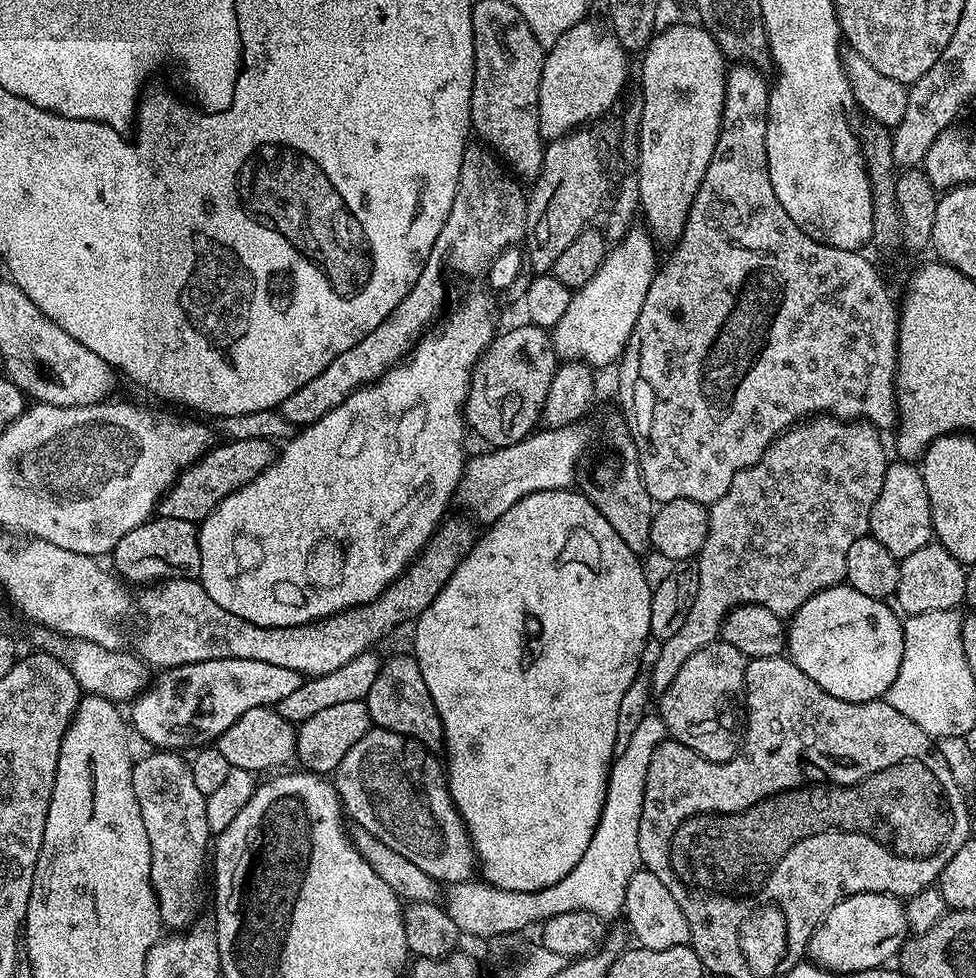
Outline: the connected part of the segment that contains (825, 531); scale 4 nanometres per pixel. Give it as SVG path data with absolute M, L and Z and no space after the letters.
M816 414L811 418L791 427L787 432L776 438L762 454L758 462L754 462L749 468L743 468L738 474L734 474L734 482L730 482L730 490L718 502L714 502L708 508L708 533L706 542L702 546L700 555L695 557L694 563L698 570L698 590L694 602L690 606L690 614L686 614L686 622L678 630L678 634L673 634L671 638L666 638L659 645L660 653L656 656L656 661L652 664L650 675L652 677L652 691L659 694L670 686L678 670L682 670L682 665L690 654L698 654L707 644L717 643L720 635L720 627L724 625L724 620L740 604L757 604L766 606L766 610L774 610L782 618L790 618L804 605L807 600L814 598L827 588L833 588L836 584L845 583L846 580L846 554L850 554L850 546L858 542L858 538L869 535L868 523L874 502L882 490L882 478L886 478L886 470L890 463L890 457L884 453L884 444L880 441L881 433L867 422L849 422L837 420L835 416L827 414Z

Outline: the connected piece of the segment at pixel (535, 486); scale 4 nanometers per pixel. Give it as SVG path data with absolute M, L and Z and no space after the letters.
M579 423L568 424L564 428L545 427L541 430L533 431L532 435L526 437L522 442L514 446L497 448L495 450L484 450L481 456L476 456L472 461L465 463L462 468L460 485L458 487L458 500L468 508L476 511L475 519L481 520L481 525L487 526L497 520L514 502L526 498L531 492L541 492L542 490L558 490L559 488L572 488L576 480L576 463L580 460L580 455L588 448L588 432Z

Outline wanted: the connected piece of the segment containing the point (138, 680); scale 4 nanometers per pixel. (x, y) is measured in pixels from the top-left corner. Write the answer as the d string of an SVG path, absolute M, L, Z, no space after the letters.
M47 630L37 631L35 647L41 652L48 653L54 659L60 660L74 674L81 693L90 696L101 696L113 702L131 702L148 687L150 683L149 665L140 659L139 655L132 656L125 650L103 648L94 642L85 640L69 640L66 636L58 636Z

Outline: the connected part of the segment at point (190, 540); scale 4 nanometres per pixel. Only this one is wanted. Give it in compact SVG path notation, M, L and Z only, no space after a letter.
M157 515L125 534L110 553L111 560L115 575L124 582L137 580L144 586L162 580L186 580L195 577L200 570L200 533L197 525L182 522L182 518Z

